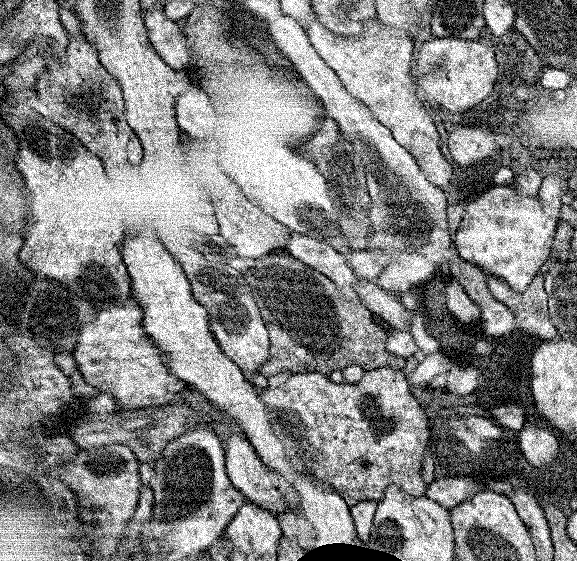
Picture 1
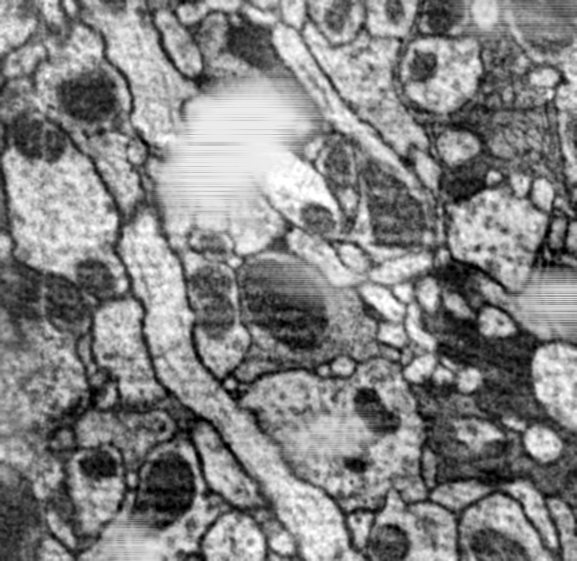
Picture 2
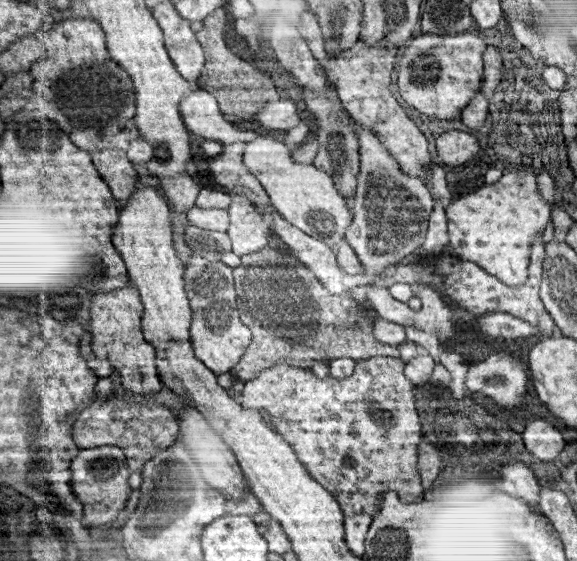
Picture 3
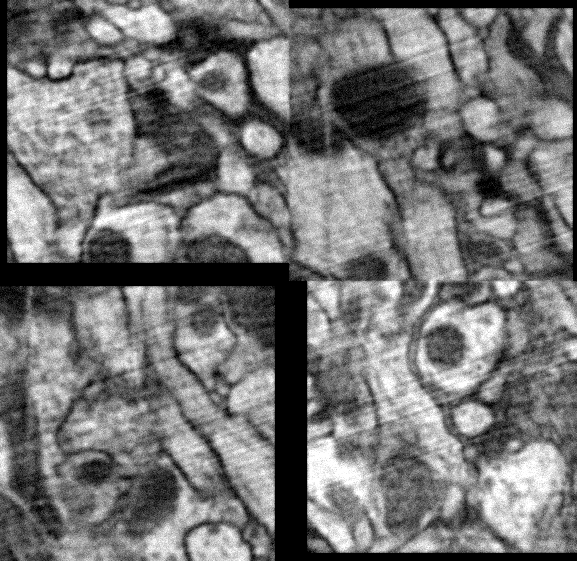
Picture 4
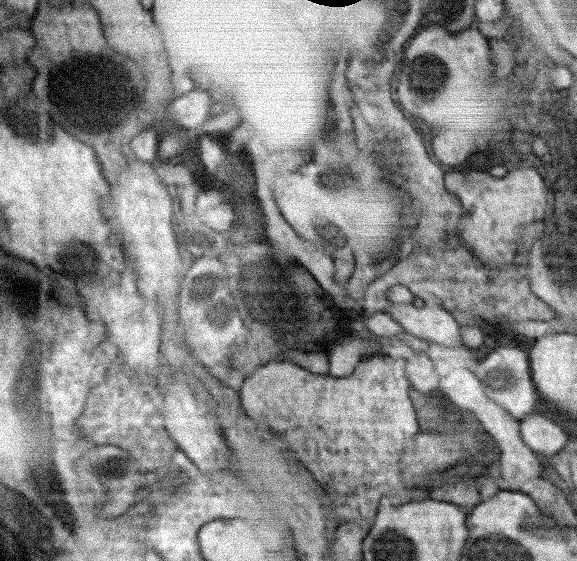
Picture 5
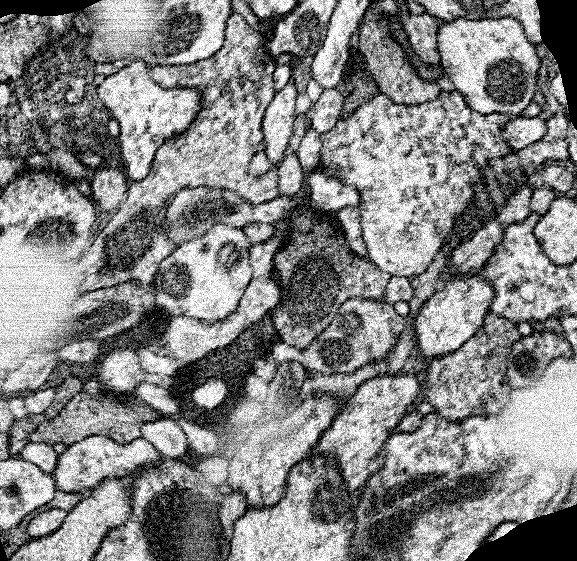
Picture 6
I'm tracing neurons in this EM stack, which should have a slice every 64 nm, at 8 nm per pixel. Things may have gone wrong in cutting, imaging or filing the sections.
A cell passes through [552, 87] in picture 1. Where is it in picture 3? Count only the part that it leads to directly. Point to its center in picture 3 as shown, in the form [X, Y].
[551, 76]

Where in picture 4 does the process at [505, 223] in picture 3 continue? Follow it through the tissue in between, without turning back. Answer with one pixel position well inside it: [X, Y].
[510, 495]

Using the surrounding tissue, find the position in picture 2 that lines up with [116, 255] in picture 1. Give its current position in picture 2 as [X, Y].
[114, 256]

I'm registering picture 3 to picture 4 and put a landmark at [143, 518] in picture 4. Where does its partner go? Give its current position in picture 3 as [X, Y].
[157, 513]

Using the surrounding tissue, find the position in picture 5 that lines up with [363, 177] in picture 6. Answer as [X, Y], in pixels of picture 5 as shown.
[348, 387]

